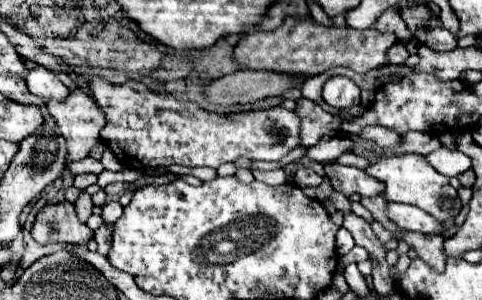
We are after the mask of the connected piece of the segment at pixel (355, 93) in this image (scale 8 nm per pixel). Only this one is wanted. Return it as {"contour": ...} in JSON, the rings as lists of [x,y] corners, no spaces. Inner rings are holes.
{"contour":[[[334,75],[324,83],[322,99],[334,109],[346,109],[360,103],[360,87],[348,77]]]}

